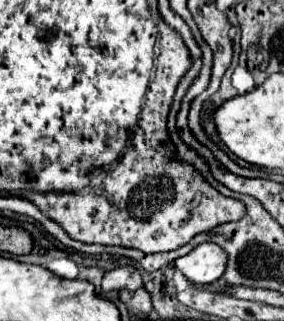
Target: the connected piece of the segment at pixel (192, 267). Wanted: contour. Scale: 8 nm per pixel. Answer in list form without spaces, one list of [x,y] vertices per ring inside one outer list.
[[[212,243],[194,247],[188,255],[174,261],[174,267],[194,285],[210,285],[226,269],[226,253]]]

